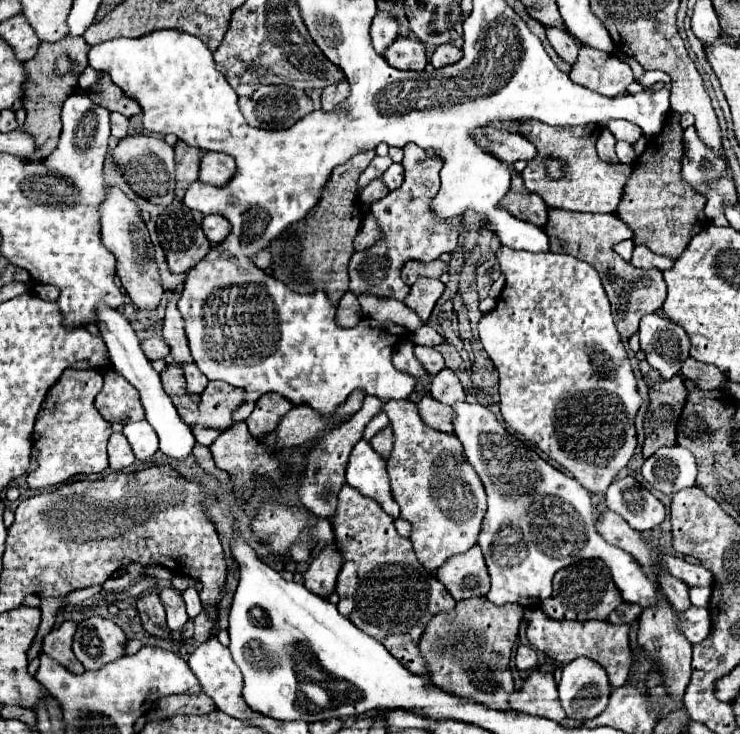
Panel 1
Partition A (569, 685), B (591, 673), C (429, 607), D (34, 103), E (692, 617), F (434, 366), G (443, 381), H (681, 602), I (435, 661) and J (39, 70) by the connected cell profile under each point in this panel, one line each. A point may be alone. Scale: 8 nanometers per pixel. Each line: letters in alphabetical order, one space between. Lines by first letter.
A B
C
D J
E
F
G
H
I

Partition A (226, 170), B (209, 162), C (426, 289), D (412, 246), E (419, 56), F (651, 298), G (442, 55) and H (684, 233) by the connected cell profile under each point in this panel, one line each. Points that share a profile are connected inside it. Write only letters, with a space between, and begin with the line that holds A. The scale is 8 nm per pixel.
A B
C
D
E
F
G
H

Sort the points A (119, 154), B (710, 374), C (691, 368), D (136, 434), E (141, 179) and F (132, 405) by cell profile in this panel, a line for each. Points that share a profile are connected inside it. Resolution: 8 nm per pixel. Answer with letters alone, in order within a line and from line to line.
A E
B C
D
F

